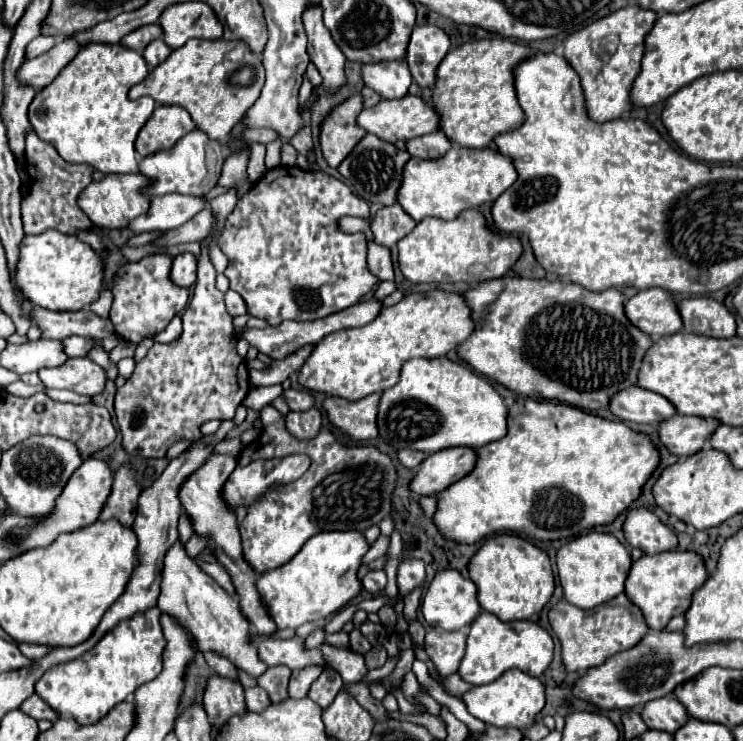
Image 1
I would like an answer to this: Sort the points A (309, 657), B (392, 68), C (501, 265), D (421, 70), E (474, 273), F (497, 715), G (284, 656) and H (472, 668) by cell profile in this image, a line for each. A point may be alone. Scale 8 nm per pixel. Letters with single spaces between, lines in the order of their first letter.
A G
B
C E
D
F
H

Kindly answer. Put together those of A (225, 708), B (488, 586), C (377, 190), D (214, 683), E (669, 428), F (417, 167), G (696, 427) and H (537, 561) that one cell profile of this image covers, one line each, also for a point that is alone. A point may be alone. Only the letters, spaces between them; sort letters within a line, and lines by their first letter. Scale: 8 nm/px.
A D
B H
C
E G
F

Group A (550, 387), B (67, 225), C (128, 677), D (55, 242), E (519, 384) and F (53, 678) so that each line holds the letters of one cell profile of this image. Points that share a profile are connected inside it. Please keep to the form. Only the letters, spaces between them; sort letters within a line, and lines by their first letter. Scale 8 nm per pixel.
A E
B
C F
D

